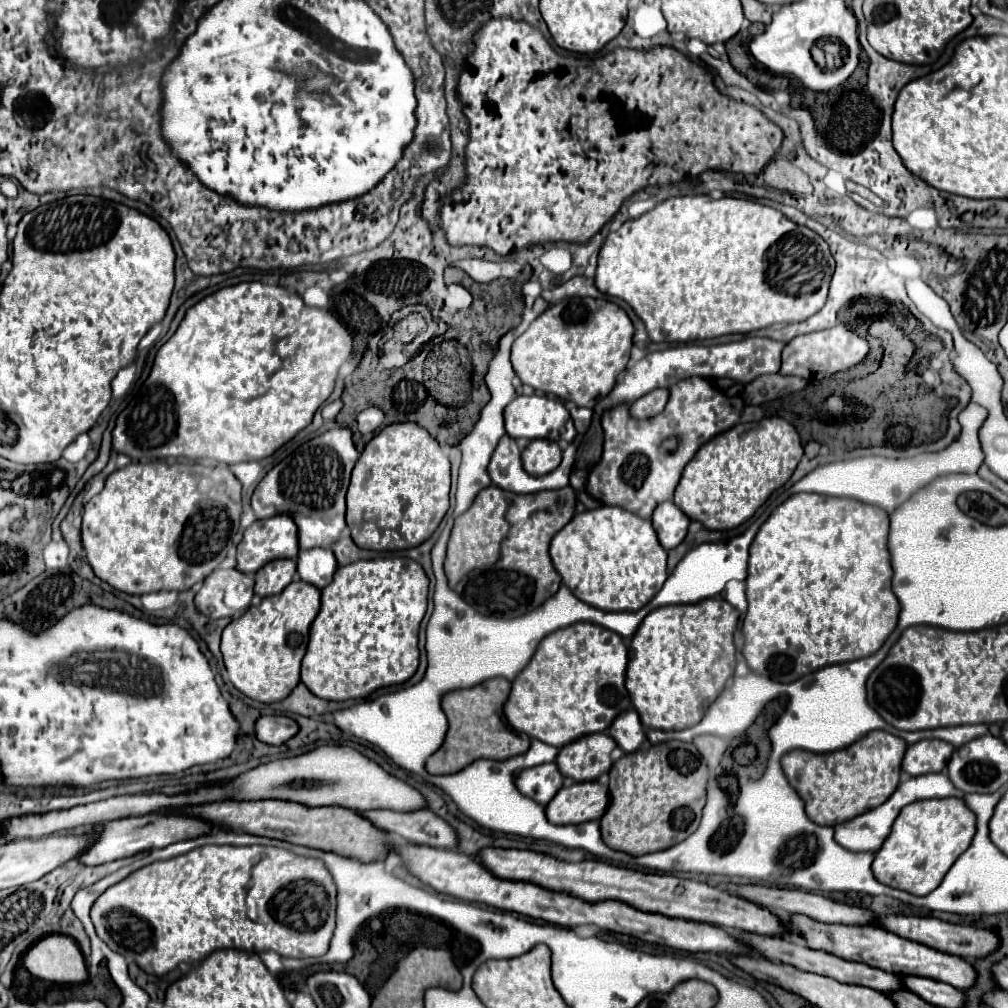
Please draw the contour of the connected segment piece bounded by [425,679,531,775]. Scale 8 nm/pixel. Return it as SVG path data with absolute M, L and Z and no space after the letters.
M487 679L475 687L469 689L457 689L449 691L441 699L441 707L449 719L449 731L445 737L445 743L427 759L425 769L431 775L447 775L457 773L459 769L467 767L475 759L509 759L513 755L521 755L529 749L531 739L525 733L513 731L503 715L503 703L509 697L511 683L507 679Z

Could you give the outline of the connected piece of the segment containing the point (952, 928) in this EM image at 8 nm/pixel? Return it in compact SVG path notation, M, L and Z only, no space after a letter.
M889 915L889 917L881 917L881 919L883 919L881 923L887 931L893 931L899 937L923 943L923 945L933 947L933 949L943 951L943 953L951 953L951 955L959 955L959 957L971 957L971 959L985 959L987 955L991 955L993 951L999 949L999 937L991 929L975 929L975 927L967 927L967 925L953 925L953 923L939 921L935 917Z

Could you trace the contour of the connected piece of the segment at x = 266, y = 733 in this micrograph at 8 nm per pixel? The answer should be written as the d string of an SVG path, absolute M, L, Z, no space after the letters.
M265 715L265 717L259 717L255 723L257 739L267 745L281 745L287 739L291 739L297 731L299 731L297 723L281 715Z

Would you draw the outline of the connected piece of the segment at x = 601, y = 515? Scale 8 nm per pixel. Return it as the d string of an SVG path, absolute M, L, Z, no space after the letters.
M603 505L575 515L551 539L549 553L573 595L603 611L637 611L653 599L667 579L667 551L657 541L651 521L621 507Z

